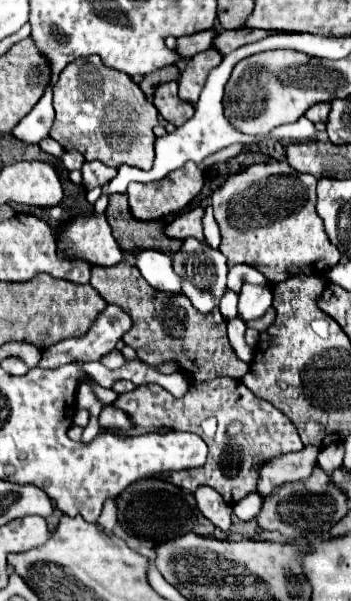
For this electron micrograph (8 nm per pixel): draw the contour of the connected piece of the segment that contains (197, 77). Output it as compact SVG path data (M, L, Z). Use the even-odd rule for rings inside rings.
M209 48L205 52L199 52L195 54L185 70L181 72L181 78L179 78L179 98L195 104L199 100L199 94L203 90L203 84L205 84L205 78L207 78L207 72L211 68L215 68L219 62L223 60L221 52L215 50L215 48Z

